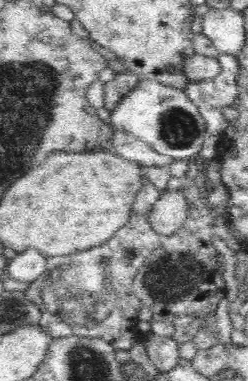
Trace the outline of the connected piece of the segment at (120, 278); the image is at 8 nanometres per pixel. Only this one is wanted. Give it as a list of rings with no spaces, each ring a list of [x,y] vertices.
[[[133,209],[132,216],[129,218],[127,224],[125,224],[122,228],[117,230],[117,233],[110,239],[107,240],[104,244],[100,246],[95,246],[85,250],[85,252],[77,252],[77,254],[73,254],[73,256],[49,256],[46,257],[46,270],[45,274],[41,274],[36,280],[31,282],[30,287],[24,291],[25,298],[31,302],[31,304],[35,305],[37,309],[39,309],[39,313],[41,313],[40,318],[40,328],[43,333],[47,333],[48,336],[53,340],[57,338],[64,337],[87,337],[87,338],[95,338],[105,340],[114,350],[115,349],[130,349],[130,347],[134,344],[135,338],[139,333],[137,322],[137,316],[141,316],[141,298],[137,296],[137,292],[133,291],[132,285],[133,281],[137,276],[138,270],[142,268],[142,265],[145,263],[145,259],[150,258],[150,253],[153,252],[154,249],[160,248],[162,244],[162,238],[160,238],[152,228],[152,224],[149,221],[148,215],[141,215],[141,213],[137,213],[135,209]]]

